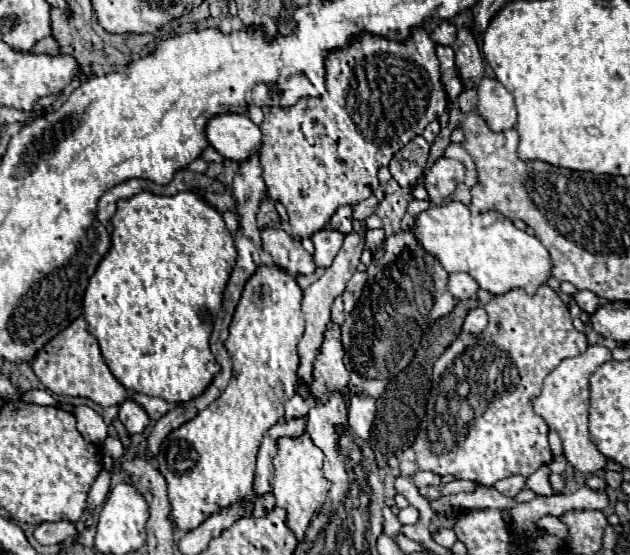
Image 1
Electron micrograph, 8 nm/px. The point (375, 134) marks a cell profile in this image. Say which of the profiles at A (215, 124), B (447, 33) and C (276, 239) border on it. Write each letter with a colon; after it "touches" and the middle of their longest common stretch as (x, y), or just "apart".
A: touches (261, 139)
B: touches (431, 38)
C: touches (294, 237)

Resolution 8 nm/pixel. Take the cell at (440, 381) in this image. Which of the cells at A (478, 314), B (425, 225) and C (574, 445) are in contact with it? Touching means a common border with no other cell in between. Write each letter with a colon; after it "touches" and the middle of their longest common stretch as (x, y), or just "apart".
A: touches (484, 327)
B: touches (522, 290)
C: touches (542, 383)

